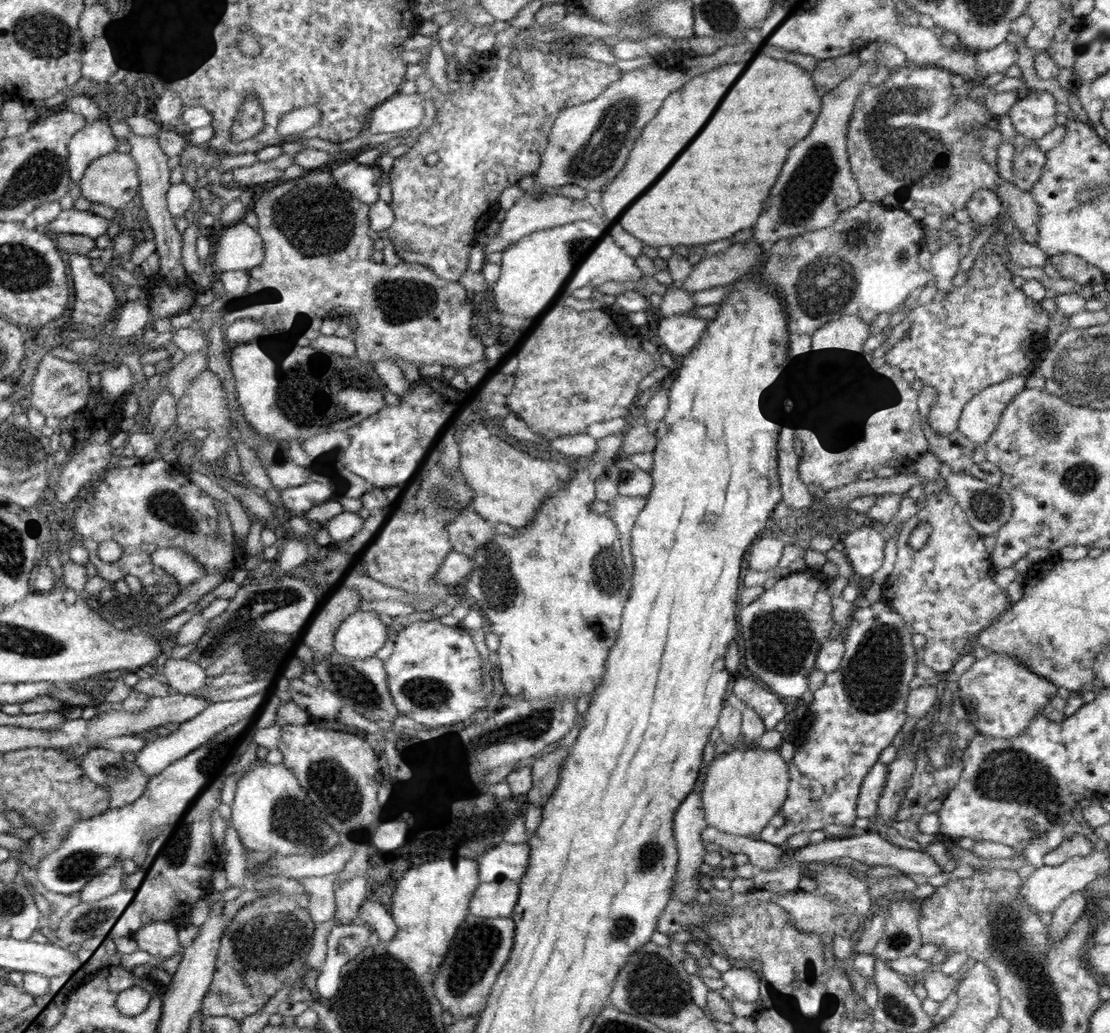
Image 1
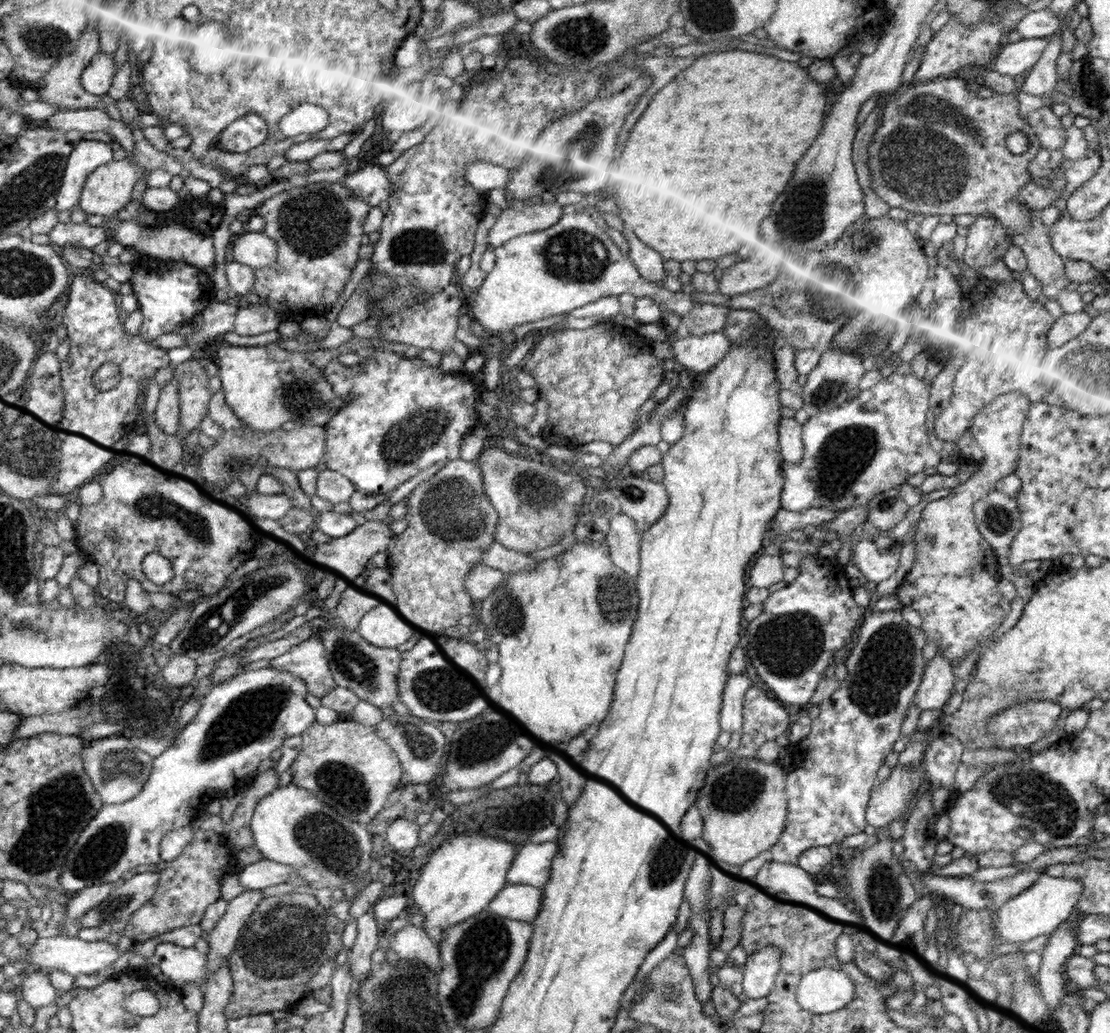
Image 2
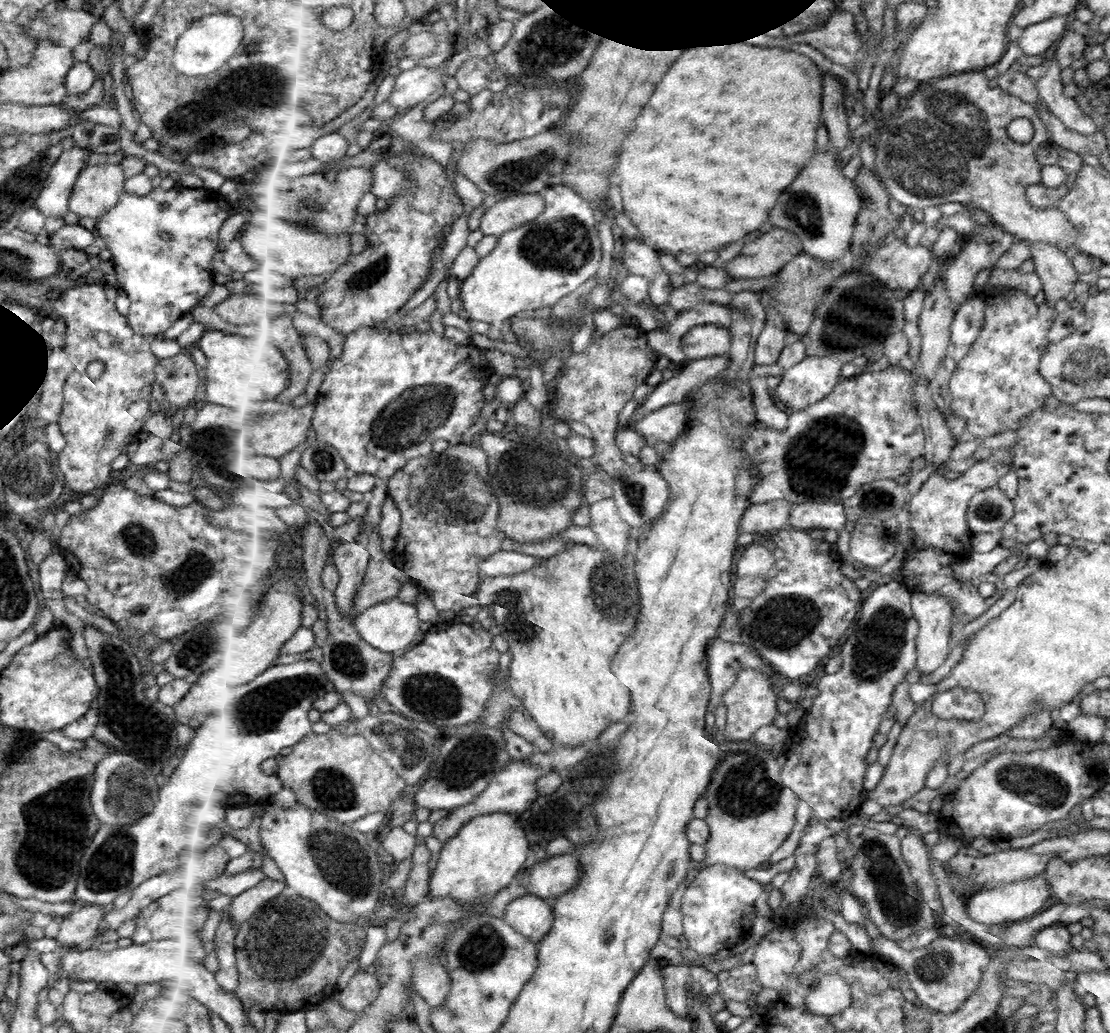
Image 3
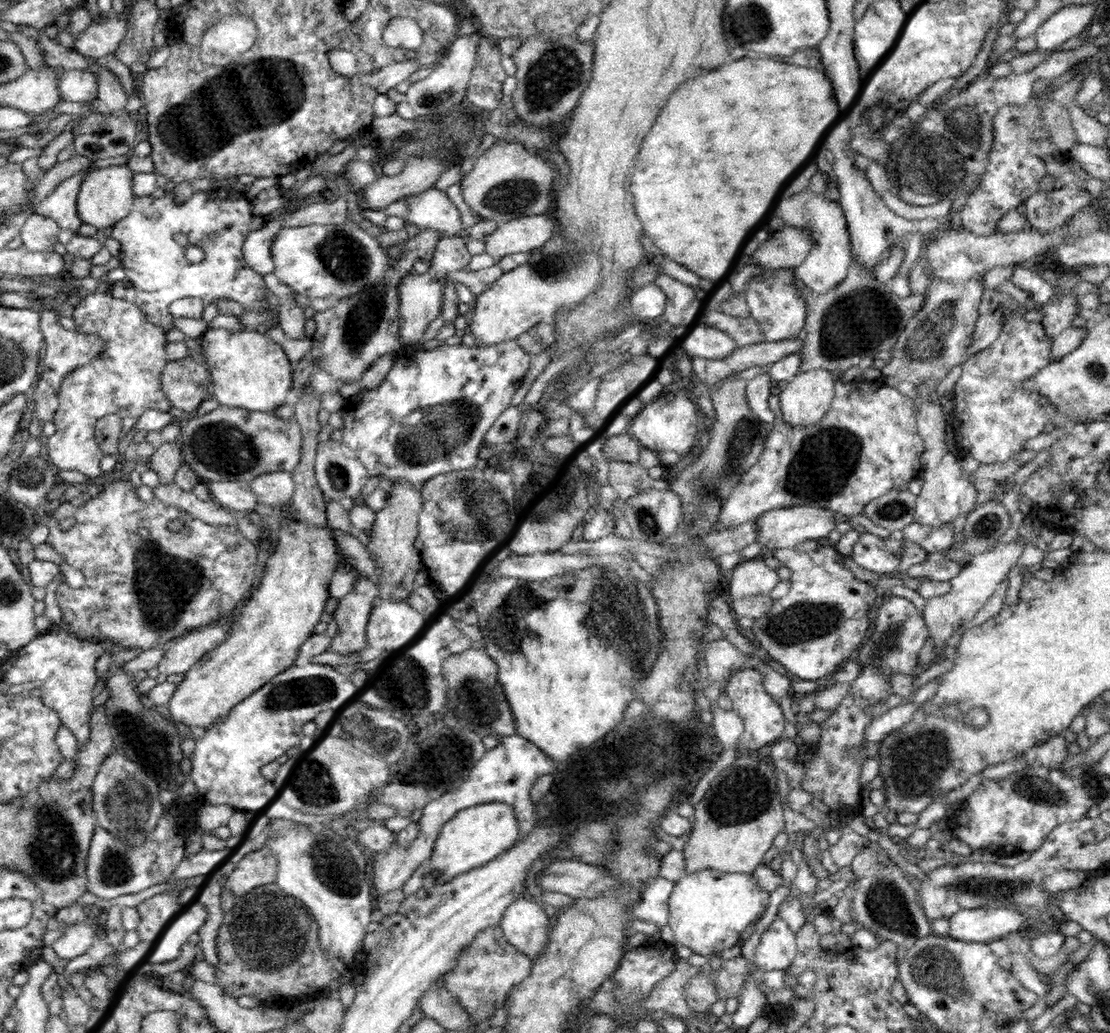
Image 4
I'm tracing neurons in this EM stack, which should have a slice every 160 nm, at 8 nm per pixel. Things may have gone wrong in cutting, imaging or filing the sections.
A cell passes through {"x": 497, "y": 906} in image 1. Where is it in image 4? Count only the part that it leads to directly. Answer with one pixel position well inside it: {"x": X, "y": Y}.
{"x": 525, "y": 925}

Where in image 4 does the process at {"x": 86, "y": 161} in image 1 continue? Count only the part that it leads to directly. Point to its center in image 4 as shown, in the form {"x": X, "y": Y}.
{"x": 62, "y": 205}

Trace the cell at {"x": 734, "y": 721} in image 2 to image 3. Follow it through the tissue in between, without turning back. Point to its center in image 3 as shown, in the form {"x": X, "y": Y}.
{"x": 725, "y": 659}

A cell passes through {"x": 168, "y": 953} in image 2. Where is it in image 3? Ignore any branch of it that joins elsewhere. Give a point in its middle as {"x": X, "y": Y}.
{"x": 192, "y": 979}

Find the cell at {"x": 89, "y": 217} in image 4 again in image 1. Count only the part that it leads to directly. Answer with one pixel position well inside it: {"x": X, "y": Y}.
{"x": 112, "y": 180}

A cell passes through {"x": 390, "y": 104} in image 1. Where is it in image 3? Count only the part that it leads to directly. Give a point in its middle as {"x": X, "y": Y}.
{"x": 414, "y": 86}

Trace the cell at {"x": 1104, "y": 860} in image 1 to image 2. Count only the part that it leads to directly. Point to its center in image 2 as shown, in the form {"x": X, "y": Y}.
{"x": 1042, "y": 909}

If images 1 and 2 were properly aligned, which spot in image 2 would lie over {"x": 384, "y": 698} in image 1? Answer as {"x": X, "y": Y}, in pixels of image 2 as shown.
{"x": 403, "y": 696}

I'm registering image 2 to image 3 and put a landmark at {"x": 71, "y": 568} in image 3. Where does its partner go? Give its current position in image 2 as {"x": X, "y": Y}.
{"x": 73, "y": 552}

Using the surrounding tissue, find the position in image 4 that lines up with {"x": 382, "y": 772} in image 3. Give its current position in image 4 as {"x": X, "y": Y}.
{"x": 364, "y": 765}

